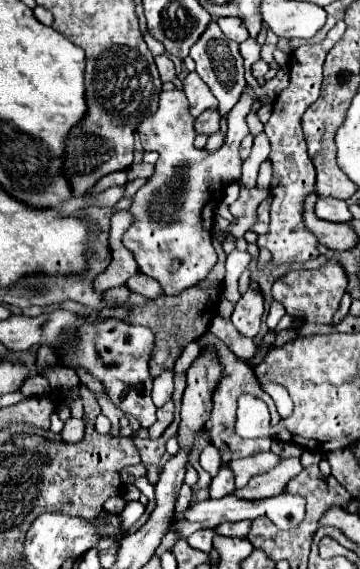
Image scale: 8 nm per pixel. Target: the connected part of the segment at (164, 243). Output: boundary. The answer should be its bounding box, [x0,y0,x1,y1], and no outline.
[123,89,253,295]

